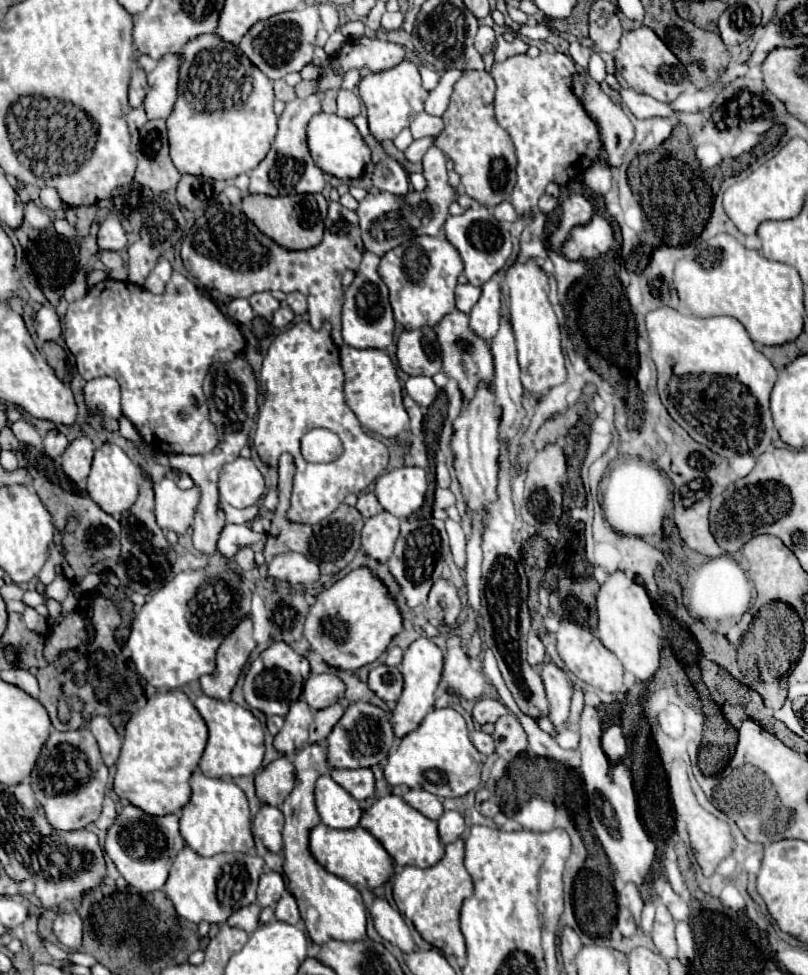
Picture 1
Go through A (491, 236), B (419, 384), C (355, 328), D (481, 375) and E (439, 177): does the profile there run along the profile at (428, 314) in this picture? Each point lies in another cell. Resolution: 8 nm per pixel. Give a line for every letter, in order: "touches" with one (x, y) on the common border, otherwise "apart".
A: touches (455, 249)
B: apart
C: touches (387, 289)
D: touches (443, 317)
E: touches (410, 239)

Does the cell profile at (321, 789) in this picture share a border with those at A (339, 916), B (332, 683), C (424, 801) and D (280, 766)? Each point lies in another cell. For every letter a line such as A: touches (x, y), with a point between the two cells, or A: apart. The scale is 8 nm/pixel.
A: touches (314, 796)
B: apart
C: apart
D: apart

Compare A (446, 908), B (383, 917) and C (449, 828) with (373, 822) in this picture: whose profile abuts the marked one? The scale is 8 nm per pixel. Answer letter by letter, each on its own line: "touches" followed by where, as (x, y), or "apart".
A: touches (425, 867)
B: apart
C: touches (438, 835)

